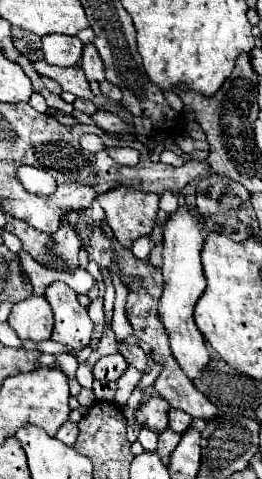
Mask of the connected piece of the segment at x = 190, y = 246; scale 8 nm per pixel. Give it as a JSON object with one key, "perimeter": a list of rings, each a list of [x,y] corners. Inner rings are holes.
{"perimeter":[[[182,205],[176,211],[168,213],[166,227],[164,227],[164,243],[162,243],[164,291],[160,297],[158,315],[160,315],[162,325],[170,333],[170,349],[190,379],[196,379],[198,373],[210,361],[210,353],[204,345],[204,337],[200,335],[200,331],[194,323],[194,315],[192,315],[196,301],[200,299],[200,295],[206,289],[206,279],[204,279],[202,263],[200,263],[202,245],[204,245],[204,231],[202,231],[200,221],[196,219],[194,211],[188,205]]]}

